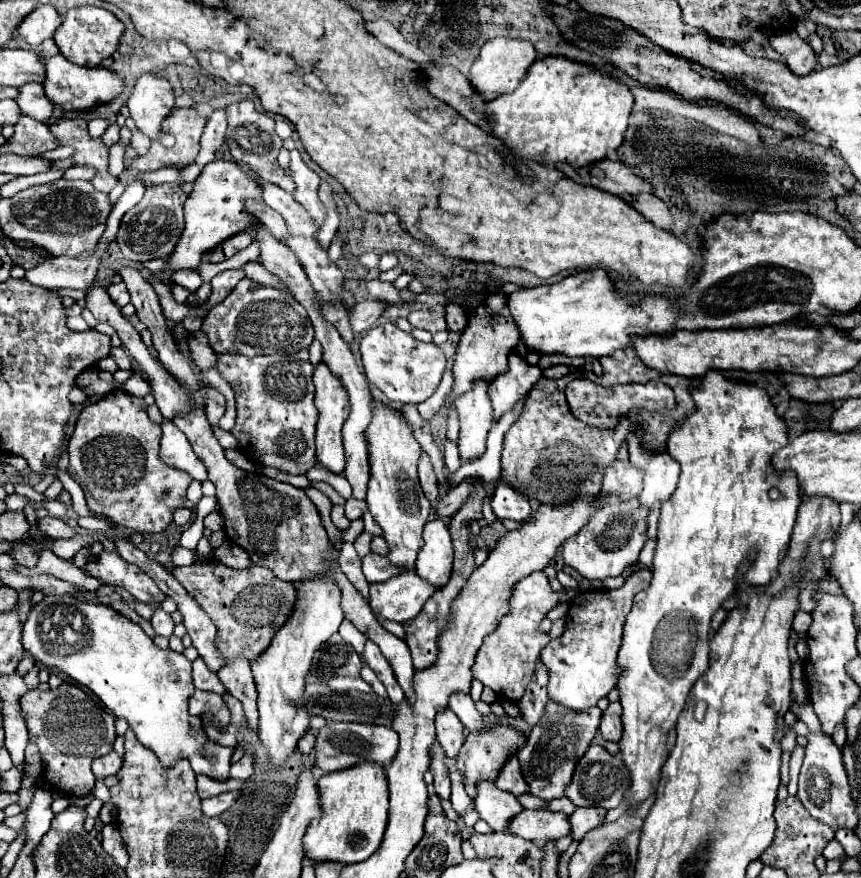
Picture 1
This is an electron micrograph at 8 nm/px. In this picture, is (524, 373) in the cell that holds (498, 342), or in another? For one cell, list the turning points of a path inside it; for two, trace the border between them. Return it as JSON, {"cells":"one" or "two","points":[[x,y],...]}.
{"cells":"two","points":[[488,385],[490,385],[491,382],[494,382],[495,378],[498,378],[501,374],[507,373],[509,371],[509,356],[514,351]]}

